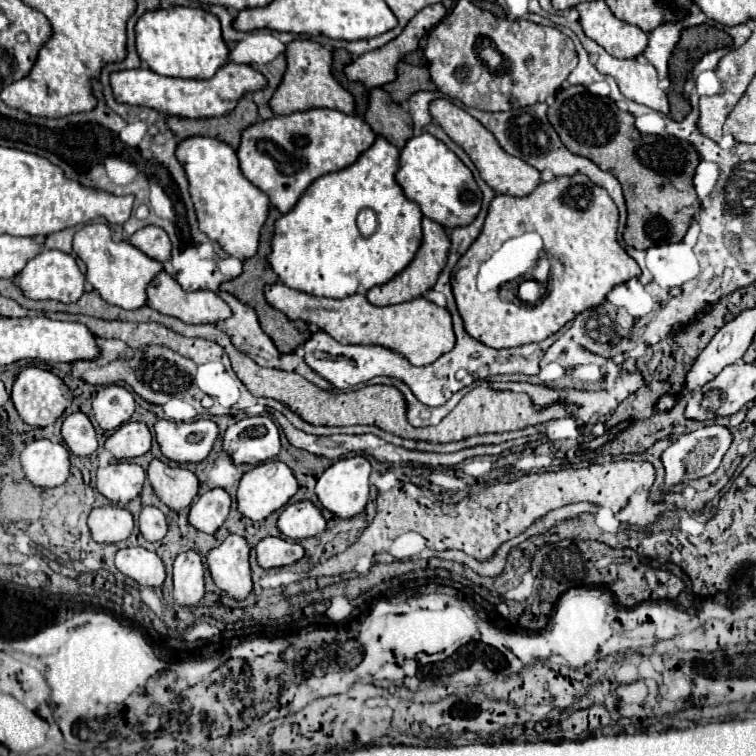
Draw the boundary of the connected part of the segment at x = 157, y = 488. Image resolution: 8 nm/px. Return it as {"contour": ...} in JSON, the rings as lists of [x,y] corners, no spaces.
{"contour":[[[154,458],[146,474],[158,498],[172,510],[188,508],[198,496],[198,478],[182,466],[170,466],[168,462]]]}

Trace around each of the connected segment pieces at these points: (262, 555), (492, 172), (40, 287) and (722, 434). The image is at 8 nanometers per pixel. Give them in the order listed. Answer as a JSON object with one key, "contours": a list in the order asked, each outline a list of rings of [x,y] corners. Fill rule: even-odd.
{"contours":[[[[268,536],[256,544],[256,558],[262,568],[278,568],[294,564],[304,556],[304,548],[280,536]]],[[[436,98],[430,102],[430,114],[432,118],[444,128],[444,132],[470,156],[474,166],[480,172],[480,178],[498,194],[508,194],[508,196],[526,196],[530,194],[538,184],[540,184],[540,172],[526,164],[524,160],[506,154],[500,144],[496,142],[494,134],[486,130],[476,118],[472,118],[466,110],[458,108],[446,98]]],[[[42,250],[12,280],[30,300],[58,300],[68,304],[76,302],[84,294],[84,274],[80,272],[76,260],[60,250]]],[[[710,424],[710,426],[698,428],[694,432],[682,434],[662,454],[662,464],[666,468],[666,484],[672,486],[672,484],[678,484],[678,482],[688,482],[688,480],[712,474],[720,466],[720,462],[722,462],[724,454],[728,452],[732,440],[734,440],[732,430],[726,428],[726,426],[720,426],[720,424]]]]}

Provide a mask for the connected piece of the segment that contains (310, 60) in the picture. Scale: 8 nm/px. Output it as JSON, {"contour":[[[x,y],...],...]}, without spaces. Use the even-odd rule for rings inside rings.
{"contour":[[[292,40],[286,44],[286,74],[270,98],[270,108],[276,114],[292,114],[310,108],[334,108],[344,114],[354,114],[354,98],[346,92],[330,72],[332,54],[312,40]]]}

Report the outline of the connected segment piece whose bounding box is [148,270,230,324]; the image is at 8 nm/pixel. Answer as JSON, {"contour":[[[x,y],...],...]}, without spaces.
{"contour":[[[164,270],[154,278],[154,284],[148,286],[148,306],[192,324],[216,324],[230,316],[230,306],[216,292],[186,292]]]}

